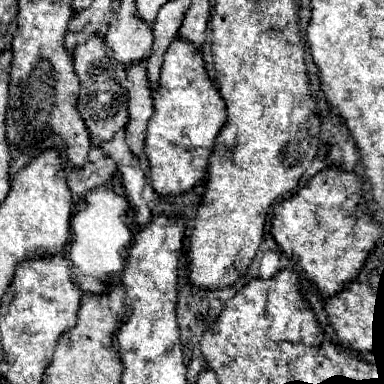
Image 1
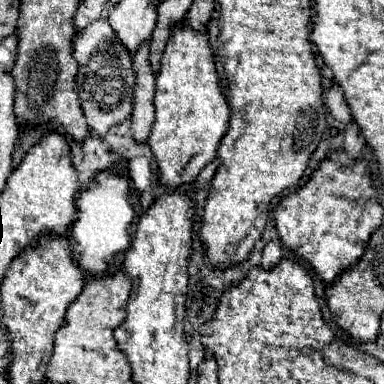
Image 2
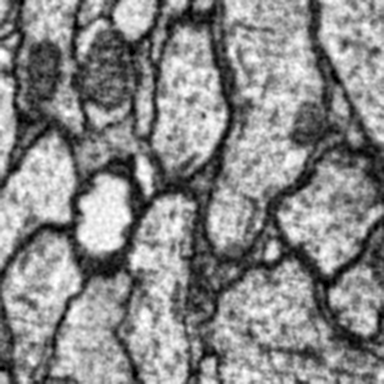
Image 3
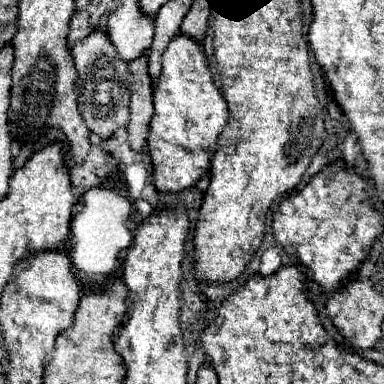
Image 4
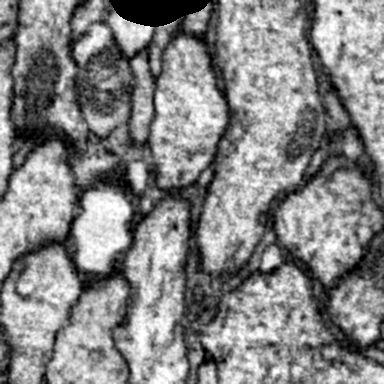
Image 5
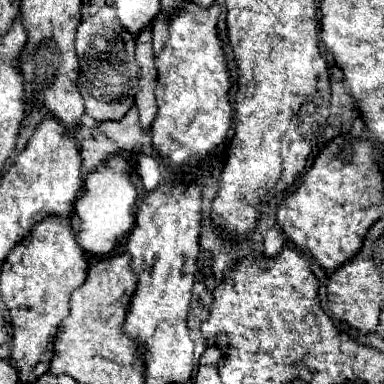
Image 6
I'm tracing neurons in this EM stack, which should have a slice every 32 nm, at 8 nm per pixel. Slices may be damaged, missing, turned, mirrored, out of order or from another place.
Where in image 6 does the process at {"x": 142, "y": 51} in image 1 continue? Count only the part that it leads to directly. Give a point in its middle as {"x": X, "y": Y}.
{"x": 137, "y": 4}

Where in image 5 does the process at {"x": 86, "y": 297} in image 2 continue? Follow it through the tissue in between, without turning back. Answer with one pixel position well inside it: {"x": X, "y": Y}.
{"x": 85, "y": 357}

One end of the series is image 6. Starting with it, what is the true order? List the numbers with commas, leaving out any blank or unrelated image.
6, 3, 2, 5, 4, 1

